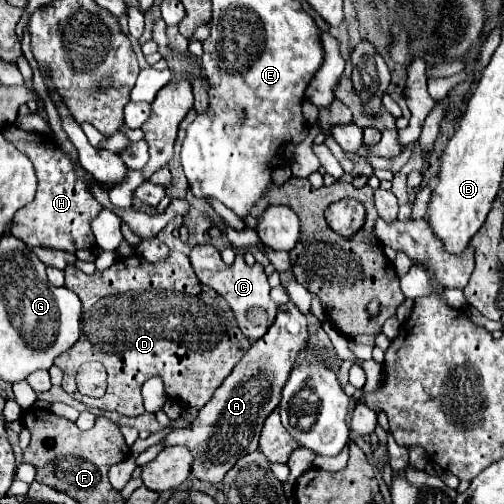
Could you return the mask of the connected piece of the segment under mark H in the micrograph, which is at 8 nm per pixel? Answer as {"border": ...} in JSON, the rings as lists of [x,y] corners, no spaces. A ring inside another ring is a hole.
{"border":[[[7,125],[3,127],[3,135],[31,159],[37,173],[37,195],[15,213],[9,231],[29,247],[49,247],[69,253],[75,253],[77,249],[91,249],[95,245],[95,237],[89,223],[103,209],[91,193],[91,185],[97,181],[79,163],[73,163],[61,147],[49,143],[51,139],[41,137],[35,131],[23,131],[17,125]]]}

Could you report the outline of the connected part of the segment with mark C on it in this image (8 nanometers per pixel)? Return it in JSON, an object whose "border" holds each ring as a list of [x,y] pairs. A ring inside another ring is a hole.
{"border":[[[201,243],[195,245],[191,255],[191,265],[195,269],[195,275],[199,277],[199,281],[211,289],[215,289],[231,307],[231,311],[235,313],[235,319],[239,323],[239,329],[253,341],[257,341],[261,335],[265,335],[267,327],[271,327],[275,315],[277,315],[277,305],[269,299],[269,283],[267,283],[267,275],[263,273],[263,265],[255,263],[255,265],[247,265],[243,261],[243,255],[237,253],[235,263],[229,267],[223,263],[219,251],[209,245],[209,243]]]}

